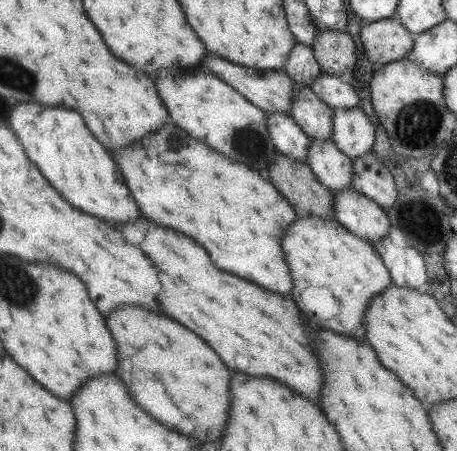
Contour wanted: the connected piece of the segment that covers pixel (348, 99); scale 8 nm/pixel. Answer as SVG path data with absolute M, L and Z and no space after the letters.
M319 73L319 77L309 83L309 87L331 110L352 109L359 106L357 92L353 90L348 80L338 76Z

